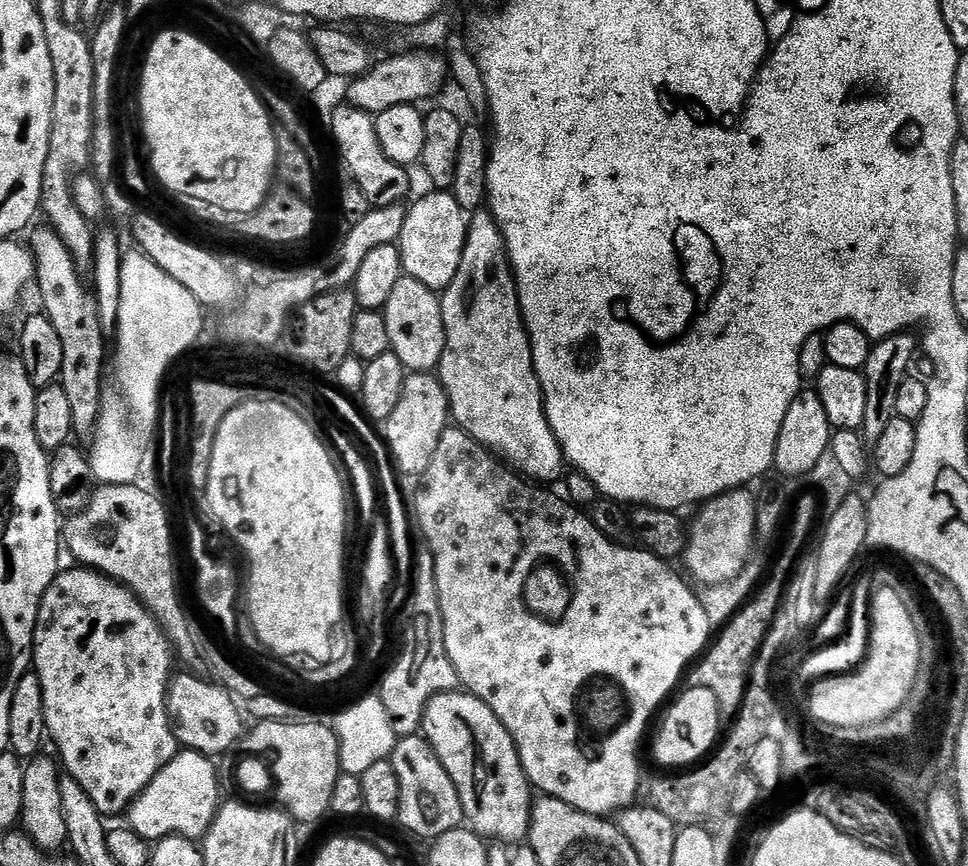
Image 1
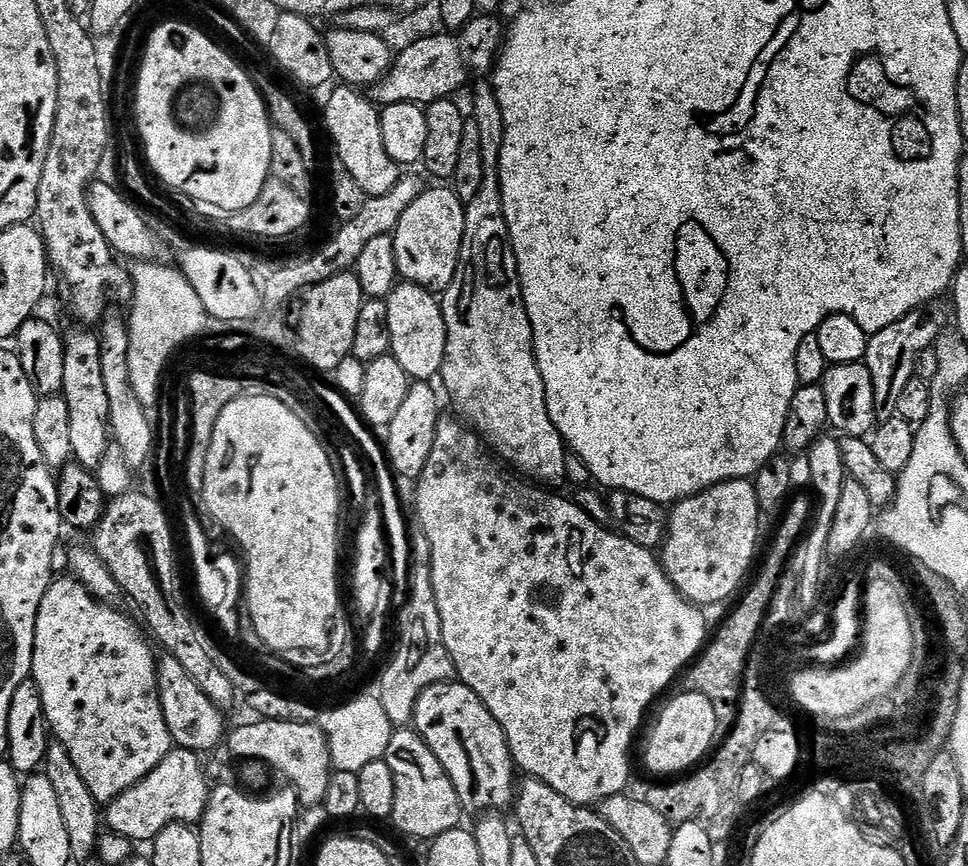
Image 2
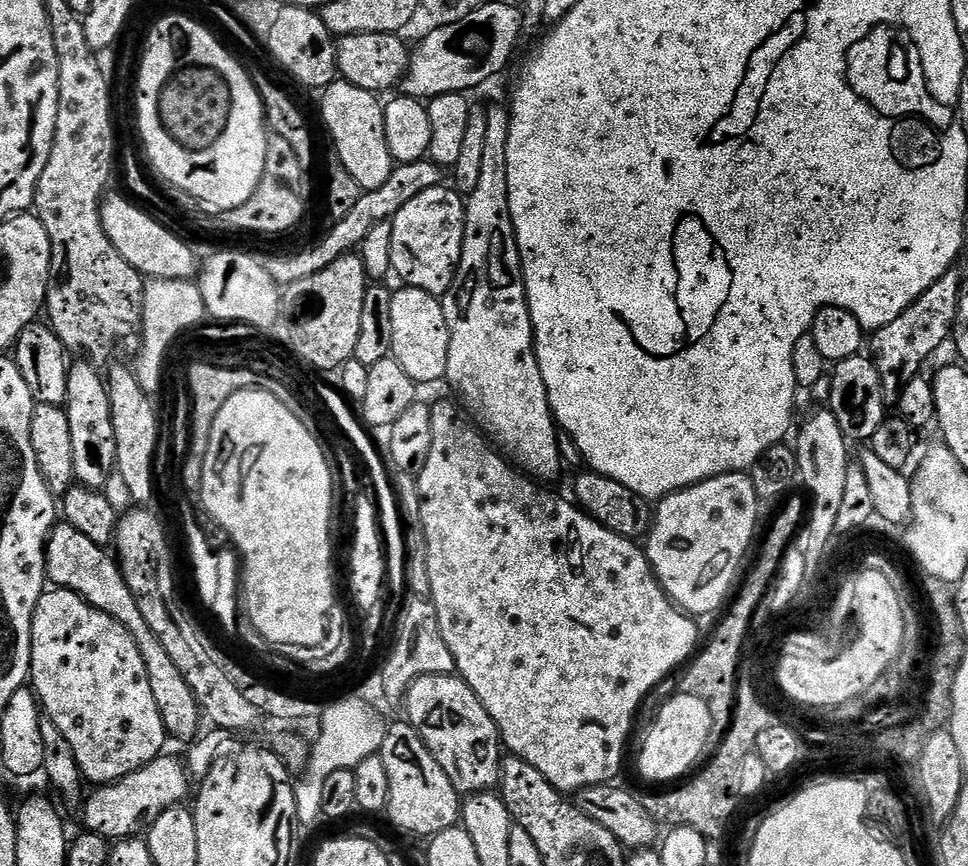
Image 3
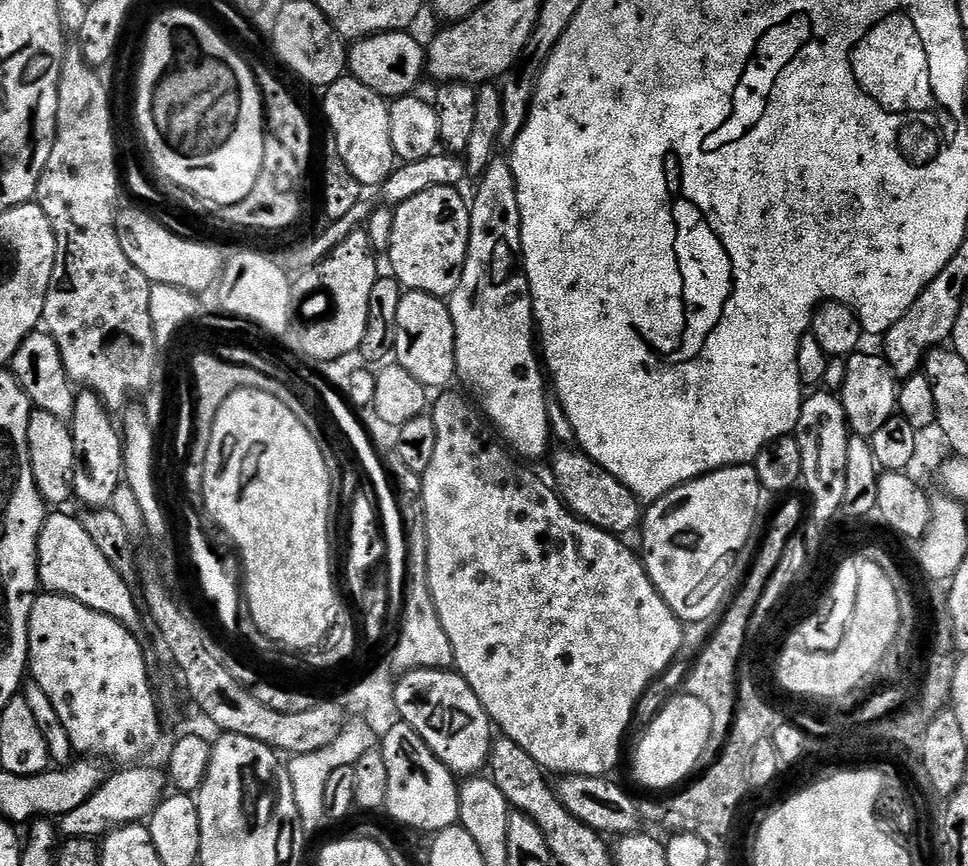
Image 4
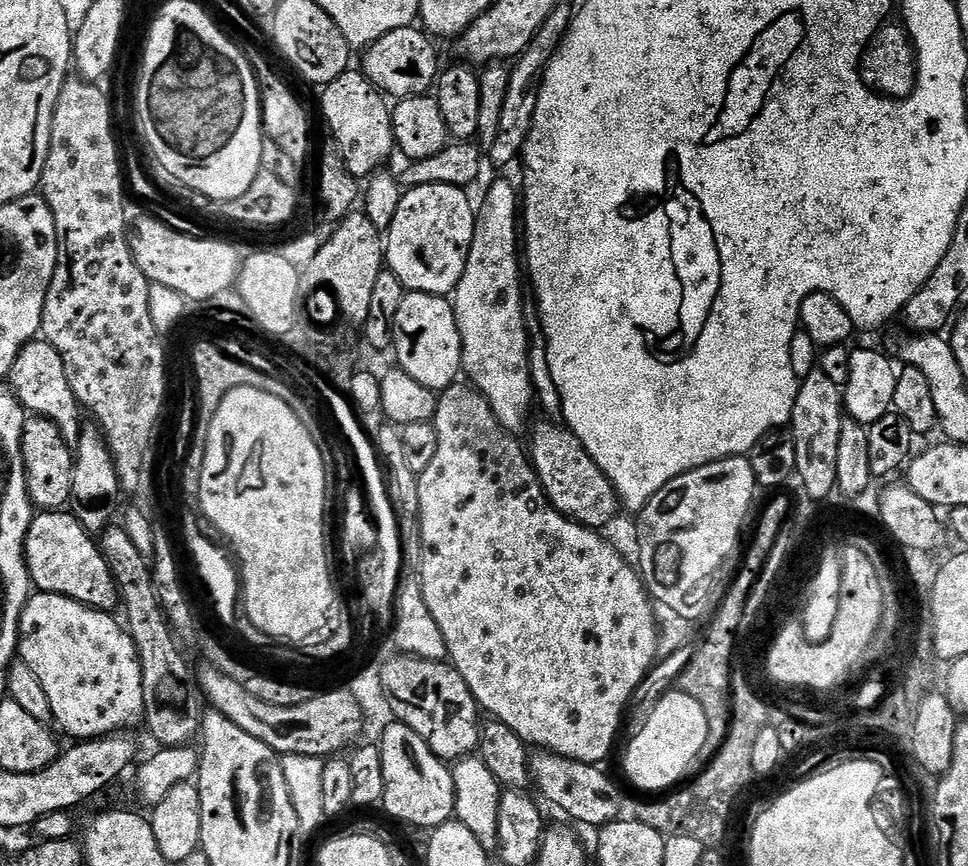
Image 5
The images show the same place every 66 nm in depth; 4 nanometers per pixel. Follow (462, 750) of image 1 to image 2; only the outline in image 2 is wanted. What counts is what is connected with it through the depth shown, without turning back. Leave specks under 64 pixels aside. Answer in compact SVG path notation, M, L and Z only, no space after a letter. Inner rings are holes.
M435 684L420 695L416 703L414 730L430 746L434 758L442 762L460 799L461 809L475 814L504 810L514 800L514 761L502 726L486 710L484 703L464 684Z

